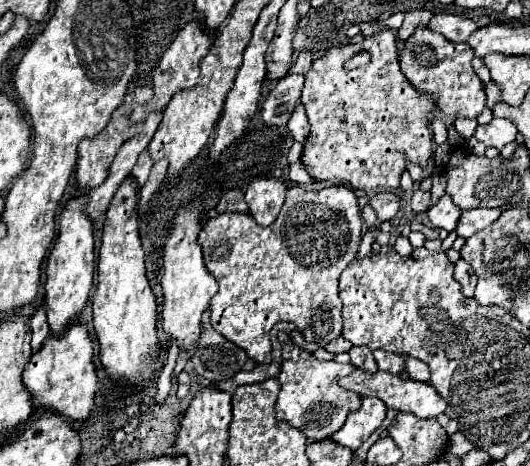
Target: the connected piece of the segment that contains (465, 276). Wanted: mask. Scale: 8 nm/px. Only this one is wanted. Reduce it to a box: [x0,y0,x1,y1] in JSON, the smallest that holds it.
[453,259,477,297]

